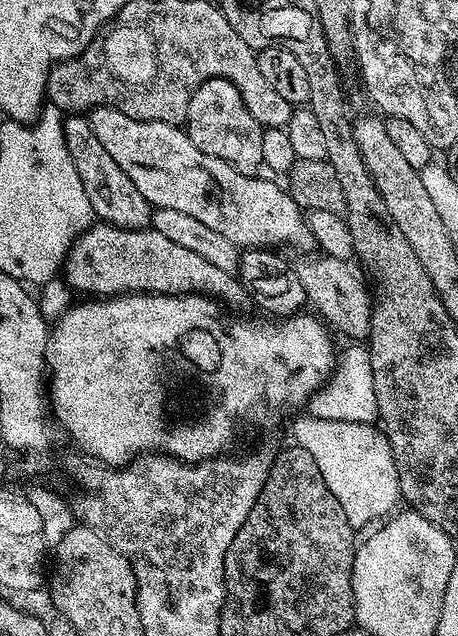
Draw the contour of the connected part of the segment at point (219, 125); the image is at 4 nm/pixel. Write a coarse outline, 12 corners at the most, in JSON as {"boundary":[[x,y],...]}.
{"boundary":[[229,79],[189,99],[198,150],[241,175],[263,165],[265,130]]}

